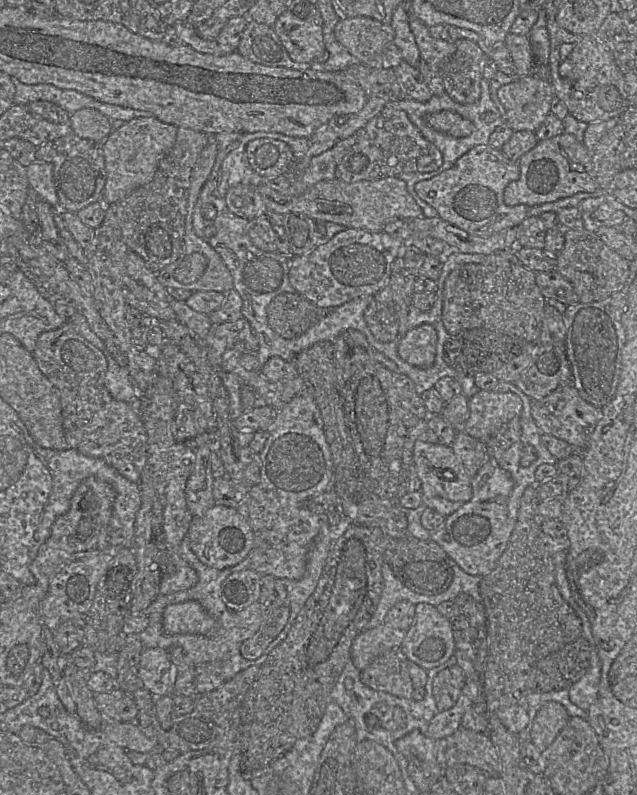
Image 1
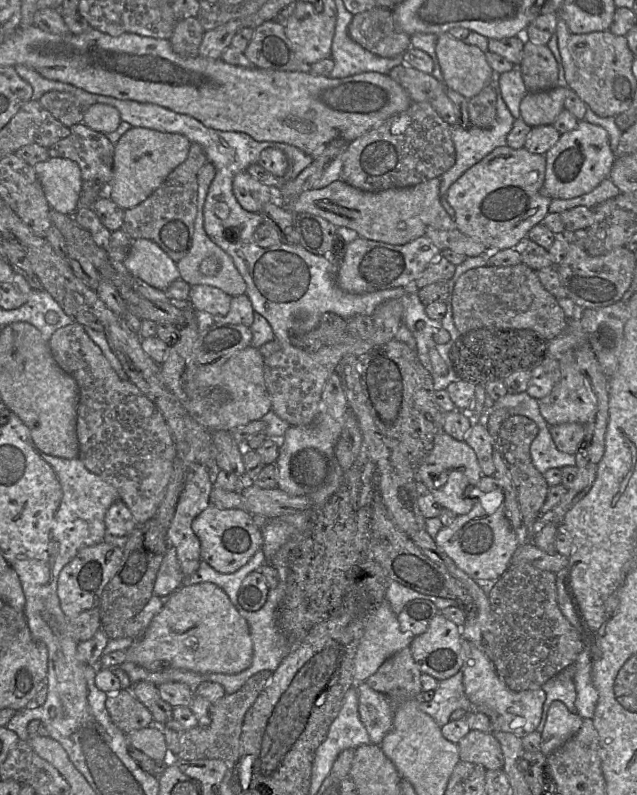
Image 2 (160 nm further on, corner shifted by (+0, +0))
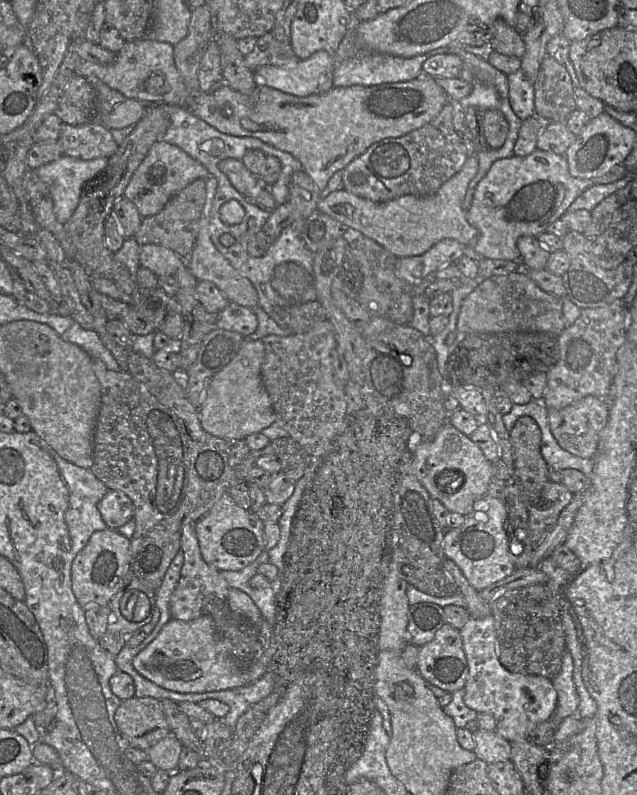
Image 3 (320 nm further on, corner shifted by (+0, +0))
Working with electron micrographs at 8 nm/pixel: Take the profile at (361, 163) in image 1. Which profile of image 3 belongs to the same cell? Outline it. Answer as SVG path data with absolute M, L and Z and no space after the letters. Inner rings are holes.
M459 101L448 102L426 125L404 136L373 143L343 169L344 189L375 202L385 202L409 194L425 196L435 193L462 168L469 157L453 127L453 111L458 105Z

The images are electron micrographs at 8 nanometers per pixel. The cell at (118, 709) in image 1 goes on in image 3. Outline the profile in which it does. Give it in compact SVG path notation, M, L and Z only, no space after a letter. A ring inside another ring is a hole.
M134 696L122 701L115 712L115 721L130 746L146 752L171 734L156 698Z

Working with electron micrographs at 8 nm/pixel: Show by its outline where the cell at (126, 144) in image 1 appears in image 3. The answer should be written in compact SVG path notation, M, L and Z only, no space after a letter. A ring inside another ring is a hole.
M164 140L155 142L133 173L123 197L132 201L144 217L158 214L168 201L197 179L207 179L208 170L176 145Z

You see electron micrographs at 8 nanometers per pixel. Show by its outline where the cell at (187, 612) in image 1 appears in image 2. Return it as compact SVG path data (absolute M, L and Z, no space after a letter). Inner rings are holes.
M206 582L179 587L169 596L162 610L152 619L141 639L135 639L127 650L102 655L97 667L98 669L110 670L119 668L124 662L132 662L155 672L175 668L200 674L220 673L232 675L249 668L252 659L253 642L247 621L220 587Z

